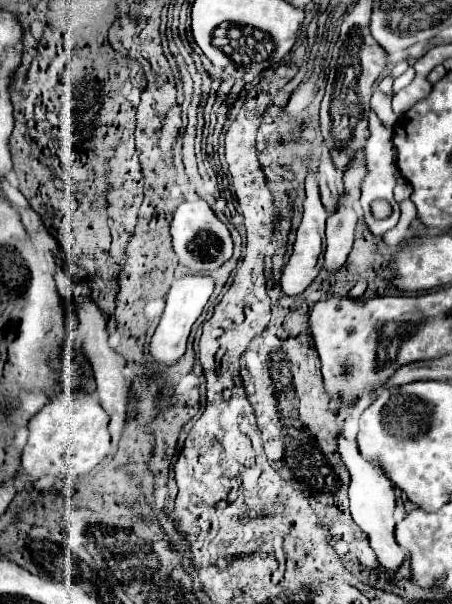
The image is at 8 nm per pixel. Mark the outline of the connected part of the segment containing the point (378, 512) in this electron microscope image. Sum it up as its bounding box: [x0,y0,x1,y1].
[336,435,404,571]

